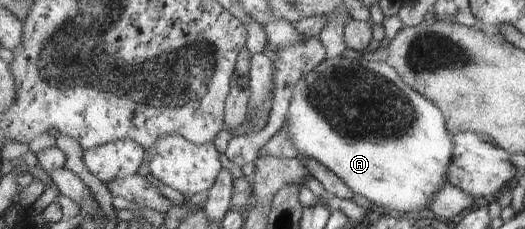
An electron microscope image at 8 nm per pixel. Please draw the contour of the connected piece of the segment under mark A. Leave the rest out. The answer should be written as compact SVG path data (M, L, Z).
M326 59L296 86L289 118L290 136L299 156L325 164L352 188L354 194L360 194L386 210L404 213L430 210L432 200L436 200L440 190L448 184L455 144L447 117L439 105L416 92L387 60Z

